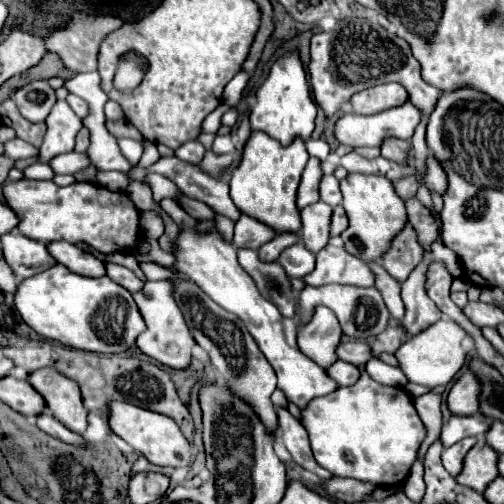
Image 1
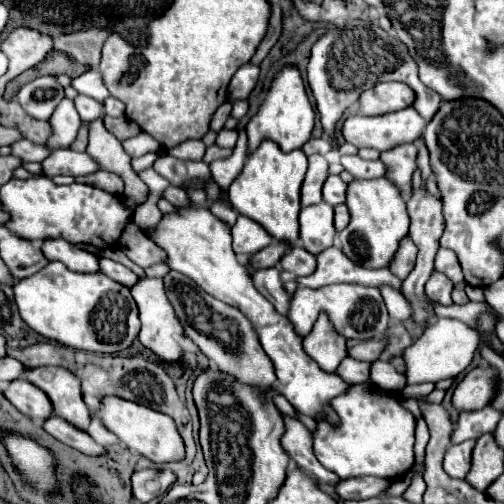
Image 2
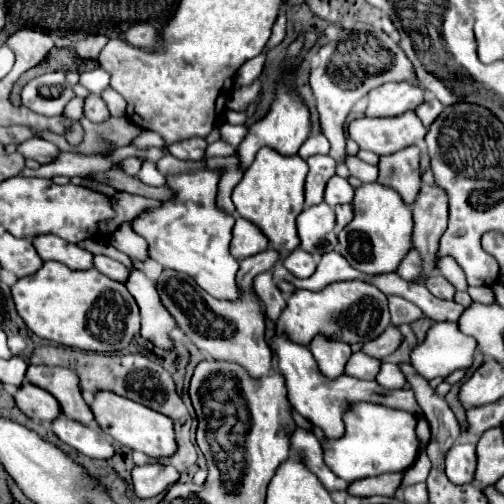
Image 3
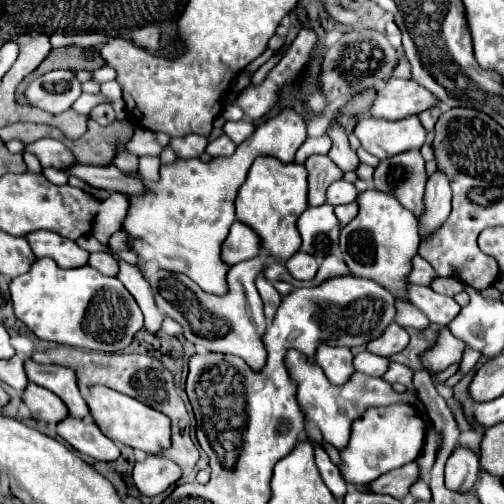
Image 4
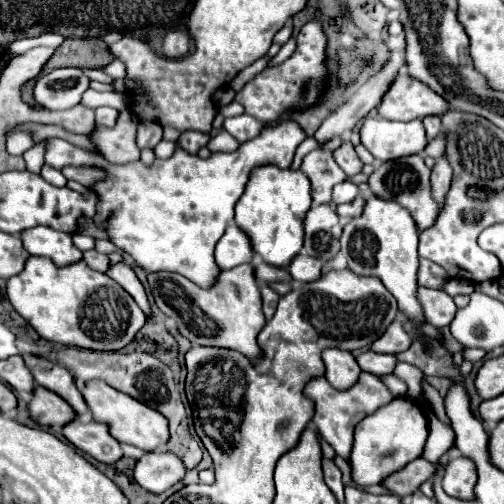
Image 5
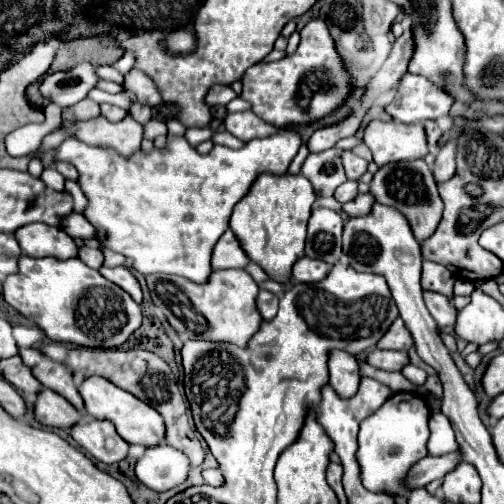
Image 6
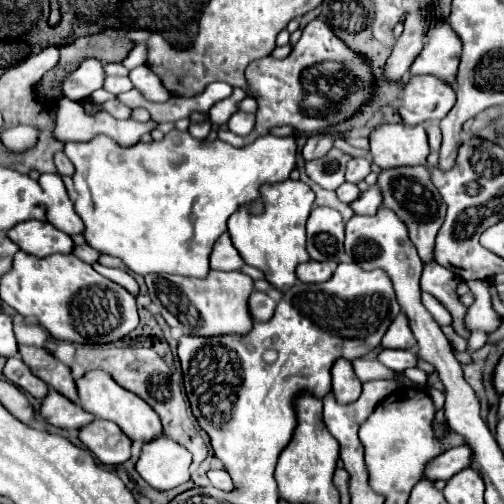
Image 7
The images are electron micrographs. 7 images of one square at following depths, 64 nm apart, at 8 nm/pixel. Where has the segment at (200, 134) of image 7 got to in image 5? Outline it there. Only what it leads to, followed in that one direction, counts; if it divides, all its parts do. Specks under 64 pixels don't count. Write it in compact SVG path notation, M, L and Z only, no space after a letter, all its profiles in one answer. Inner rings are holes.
M190 130L190 132L182 132L182 136L180 136L178 142L180 142L180 146L182 146L184 150L188 150L190 154L196 154L202 146L208 144L208 140L210 140L210 134Z

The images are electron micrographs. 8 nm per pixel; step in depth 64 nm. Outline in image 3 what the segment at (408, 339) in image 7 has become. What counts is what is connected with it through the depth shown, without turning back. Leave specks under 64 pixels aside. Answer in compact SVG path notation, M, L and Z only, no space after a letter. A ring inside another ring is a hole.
M390 324L384 334L380 334L376 340L366 342L366 344L362 346L362 352L366 352L366 354L372 356L372 358L382 360L382 358L386 358L388 354L392 354L394 350L398 350L398 346L402 344L402 340L404 340L404 336L402 336L402 332L398 330L398 326Z

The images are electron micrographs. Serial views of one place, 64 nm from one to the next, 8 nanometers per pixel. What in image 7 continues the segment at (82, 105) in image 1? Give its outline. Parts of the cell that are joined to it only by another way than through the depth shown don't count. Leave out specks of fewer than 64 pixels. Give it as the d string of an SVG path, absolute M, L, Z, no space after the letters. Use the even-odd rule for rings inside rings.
M108 100L104 104L104 110L110 112L112 116L116 116L116 118L130 118L130 114L132 114L132 110L124 102L120 102L120 100Z

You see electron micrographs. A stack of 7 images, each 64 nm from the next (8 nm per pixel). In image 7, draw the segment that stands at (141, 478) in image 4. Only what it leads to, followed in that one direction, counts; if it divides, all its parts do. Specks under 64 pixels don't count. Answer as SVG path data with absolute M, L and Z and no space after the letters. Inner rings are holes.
M158 436L142 444L136 462L138 474L158 490L170 490L190 480L192 454L168 436Z

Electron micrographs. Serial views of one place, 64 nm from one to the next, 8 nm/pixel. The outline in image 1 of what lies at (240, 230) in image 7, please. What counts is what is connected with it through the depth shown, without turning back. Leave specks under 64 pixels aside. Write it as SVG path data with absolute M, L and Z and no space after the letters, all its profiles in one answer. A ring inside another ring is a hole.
M256 132L246 142L242 162L232 172L230 180L230 198L242 214L248 214L274 232L300 232L300 210L296 206L296 190L300 176L308 162L308 152L302 140L294 140L290 146L282 146L278 140L270 138L264 132Z

